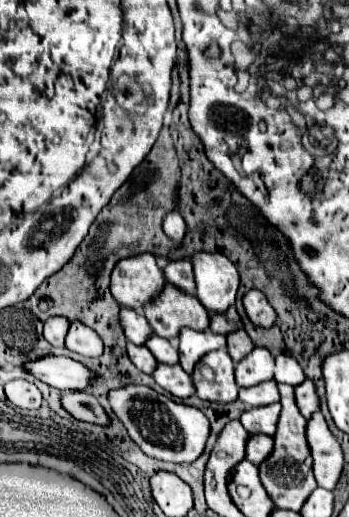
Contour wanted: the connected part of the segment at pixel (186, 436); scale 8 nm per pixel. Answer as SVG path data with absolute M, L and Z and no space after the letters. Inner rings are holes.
M129 385L121 391L113 391L113 395L109 395L109 403L127 427L131 439L149 457L173 463L193 463L205 451L211 427L203 411L183 403L175 403L173 399L159 395L145 385Z

